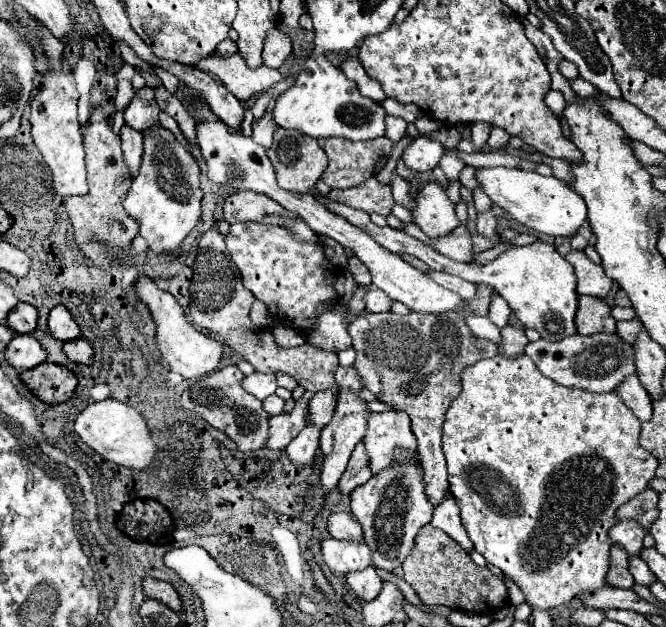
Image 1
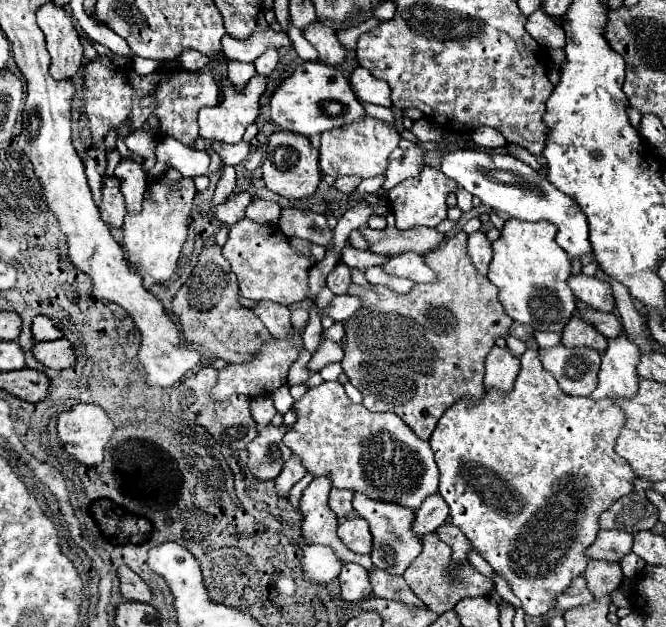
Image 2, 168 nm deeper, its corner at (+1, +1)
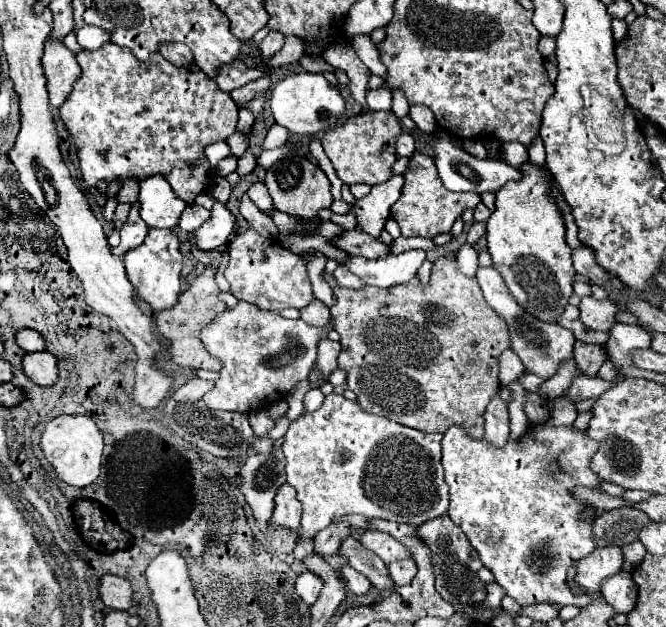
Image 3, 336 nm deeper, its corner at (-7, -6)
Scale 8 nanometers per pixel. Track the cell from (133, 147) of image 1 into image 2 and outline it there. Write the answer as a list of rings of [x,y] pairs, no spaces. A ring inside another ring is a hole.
[[[123,158],[115,168],[117,178],[121,180],[121,192],[125,196],[125,204],[129,210],[141,210],[141,202],[147,190],[147,170],[143,162],[135,162],[131,158]]]

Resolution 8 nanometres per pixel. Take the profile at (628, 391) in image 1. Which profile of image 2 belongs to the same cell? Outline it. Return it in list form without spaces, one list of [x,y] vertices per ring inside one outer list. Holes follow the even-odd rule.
[[[621,334],[615,340],[609,340],[599,370],[599,384],[589,398],[603,400],[635,396],[639,390],[639,358],[639,348],[633,342],[629,342],[625,334]]]

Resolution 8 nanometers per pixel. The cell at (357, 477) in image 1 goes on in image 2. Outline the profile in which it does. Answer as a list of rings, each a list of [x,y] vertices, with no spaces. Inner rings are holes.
[[[331,490],[329,494],[329,504],[331,504],[331,510],[337,512],[339,518],[345,518],[353,512],[351,508],[351,498],[353,498],[353,490]]]

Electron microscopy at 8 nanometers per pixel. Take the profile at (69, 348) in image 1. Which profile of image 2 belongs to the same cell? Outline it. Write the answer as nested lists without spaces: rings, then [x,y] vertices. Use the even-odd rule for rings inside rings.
[[[65,338],[53,340],[53,342],[37,342],[33,348],[33,354],[41,364],[49,368],[57,368],[57,370],[71,368],[77,362],[73,344],[67,342]]]

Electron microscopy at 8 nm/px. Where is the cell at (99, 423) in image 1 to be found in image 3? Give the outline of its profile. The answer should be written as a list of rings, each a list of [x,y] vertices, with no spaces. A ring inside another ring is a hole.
[[[61,415],[43,425],[39,449],[47,463],[55,469],[59,481],[73,487],[87,487],[99,477],[101,453],[103,453],[103,433],[97,429],[93,419],[87,415]]]

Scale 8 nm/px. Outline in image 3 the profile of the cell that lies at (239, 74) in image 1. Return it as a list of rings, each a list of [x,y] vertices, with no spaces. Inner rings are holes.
[[[235,133],[233,137],[229,137],[227,143],[229,143],[229,147],[231,147],[231,155],[233,155],[235,159],[241,159],[243,153],[247,151],[247,147],[249,147],[249,139],[247,139],[245,135],[241,135],[241,133]]]

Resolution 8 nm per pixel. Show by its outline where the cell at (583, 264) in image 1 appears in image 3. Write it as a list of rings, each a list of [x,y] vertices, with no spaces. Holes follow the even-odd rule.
[[[583,297],[579,311],[581,311],[583,325],[593,331],[609,331],[617,323],[617,319],[615,319],[617,305],[609,299],[597,301],[593,297]]]

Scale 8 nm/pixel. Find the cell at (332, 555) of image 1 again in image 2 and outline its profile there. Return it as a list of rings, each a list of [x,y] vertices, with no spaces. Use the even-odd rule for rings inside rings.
[[[305,546],[303,548],[303,572],[315,584],[329,584],[339,576],[343,562],[335,558],[335,550],[331,546]]]

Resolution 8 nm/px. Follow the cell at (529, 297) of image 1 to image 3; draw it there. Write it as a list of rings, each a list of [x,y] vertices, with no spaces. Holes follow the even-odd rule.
[[[531,161],[523,163],[519,171],[523,175],[521,181],[509,181],[507,187],[495,193],[495,211],[487,221],[485,235],[487,251],[517,303],[533,317],[555,323],[573,293],[575,279],[571,249],[565,243],[565,221],[555,199],[549,195],[555,189],[551,171]]]

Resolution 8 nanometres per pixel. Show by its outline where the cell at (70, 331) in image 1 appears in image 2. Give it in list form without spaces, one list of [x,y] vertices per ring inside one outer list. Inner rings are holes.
[[[35,316],[33,318],[33,336],[37,342],[45,340],[59,340],[63,338],[63,330],[47,316]]]

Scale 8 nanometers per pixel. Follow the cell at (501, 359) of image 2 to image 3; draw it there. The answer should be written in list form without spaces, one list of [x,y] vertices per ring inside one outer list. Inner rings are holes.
[[[495,395],[493,401],[487,405],[483,439],[495,445],[497,449],[509,441],[509,413],[507,413],[505,401],[499,395]]]

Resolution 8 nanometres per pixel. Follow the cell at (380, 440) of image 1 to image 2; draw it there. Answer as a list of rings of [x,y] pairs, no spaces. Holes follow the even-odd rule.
[[[337,380],[323,382],[317,388],[309,388],[307,394],[293,406],[297,410],[297,422],[293,424],[293,430],[285,434],[283,442],[303,460],[303,466],[313,476],[329,474],[335,488],[351,488],[355,492],[367,494],[373,500],[397,502],[411,510],[417,510],[429,494],[437,492],[439,470],[433,460],[433,450],[429,442],[411,432],[411,428],[397,414],[371,412],[361,404],[353,404],[345,394],[343,384]]]

